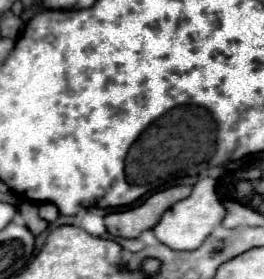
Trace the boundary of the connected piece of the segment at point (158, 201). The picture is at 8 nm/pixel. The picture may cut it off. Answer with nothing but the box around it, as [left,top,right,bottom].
[104,186,190,238]

